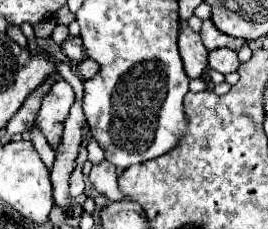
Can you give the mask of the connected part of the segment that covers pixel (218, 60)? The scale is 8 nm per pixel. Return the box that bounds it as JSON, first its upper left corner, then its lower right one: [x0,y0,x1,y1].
[209,48,239,74]

